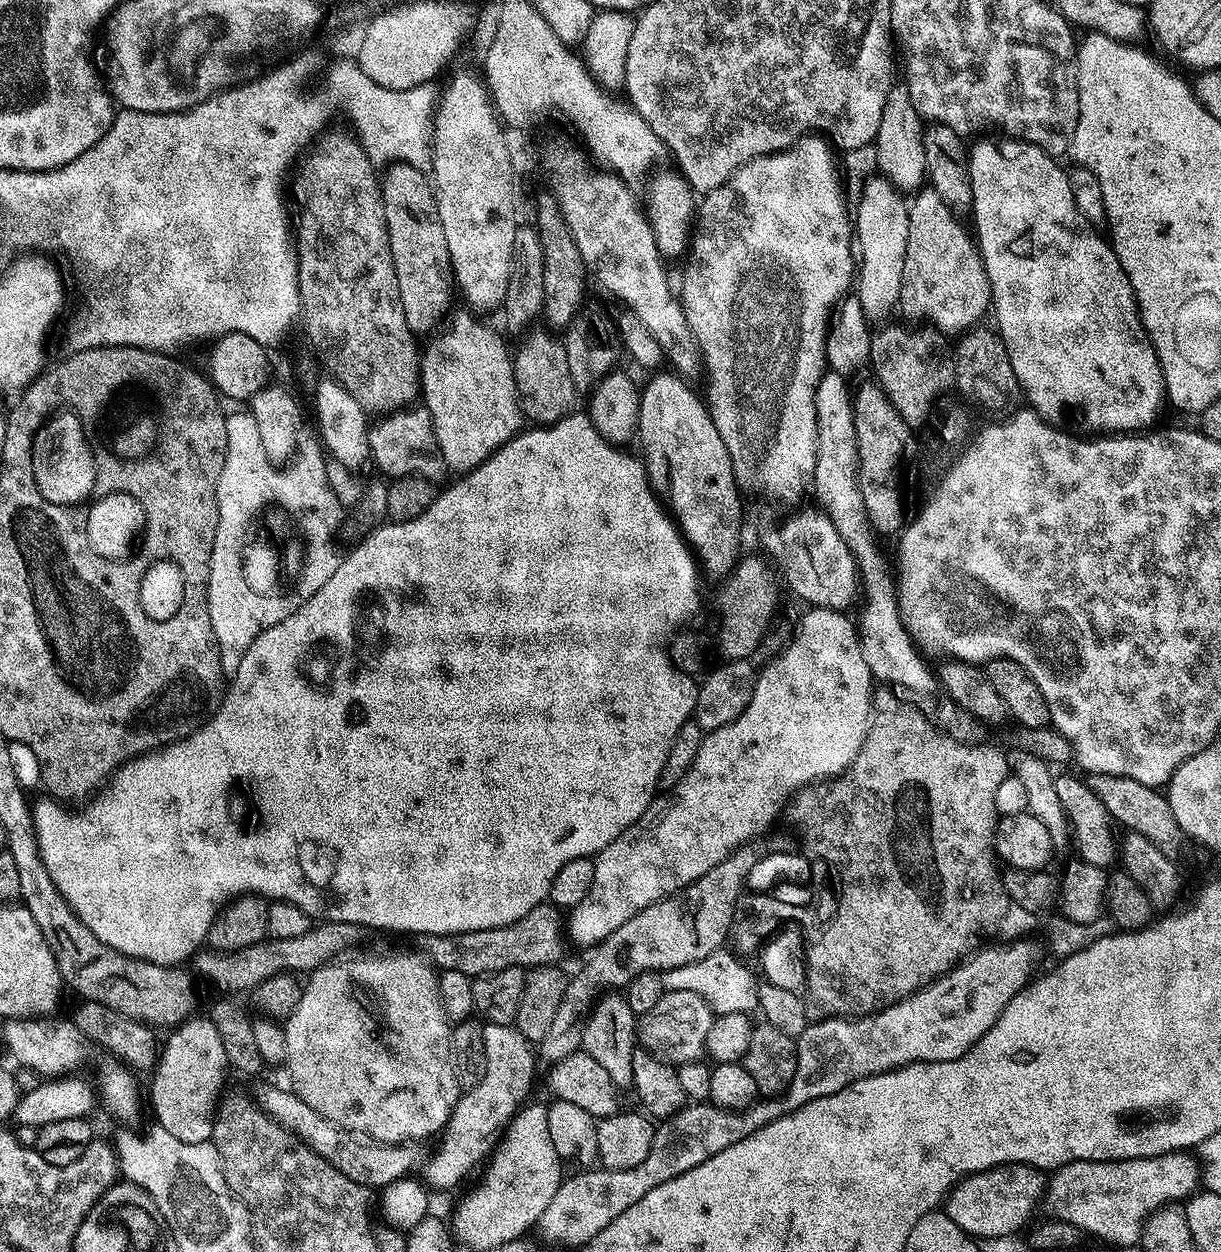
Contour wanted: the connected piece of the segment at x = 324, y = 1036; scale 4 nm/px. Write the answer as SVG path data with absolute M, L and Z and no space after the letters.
M415 951L396 952L393 956L360 956L357 960L340 958L331 964L316 969L303 981L298 998L298 1006L283 1021L282 1027L286 1038L286 1068L292 1079L291 1091L295 1092L306 1106L318 1110L322 1118L330 1118L330 1122L338 1122L338 1126L346 1126L346 1130L358 1130L362 1134L370 1134L383 1144L408 1144L412 1140L424 1140L427 1136L435 1137L450 1118L452 1107L458 1099L458 1081L450 1062L450 1034L452 1033L448 1016L442 1010L440 1001L440 978L437 969L433 968L423 956Z

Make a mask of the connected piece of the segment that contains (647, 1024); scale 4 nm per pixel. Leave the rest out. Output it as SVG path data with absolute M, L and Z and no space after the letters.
M690 990L665 991L664 997L642 1017L636 1026L639 1047L666 1064L679 1066L694 1062L705 1055L706 1034L714 1019L711 1007L698 994Z

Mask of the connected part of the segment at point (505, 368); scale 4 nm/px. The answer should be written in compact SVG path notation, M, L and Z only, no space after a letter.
M456 316L451 317L450 323L447 325L448 332L444 333L434 344L426 347L422 352L422 359L420 362L420 370L422 373L422 404L423 407L430 410L430 418L434 422L434 434L438 442L438 450L442 450L442 458L448 464L449 469L456 474L467 474L473 472L477 466L486 463L491 456L500 449L507 440L511 440L513 436L521 431L522 413L520 410L520 400L516 396L516 383L514 382L514 370L512 369L513 353L508 352L508 348L504 345L504 340L492 328L487 328L486 325L480 321L475 320L472 316Z

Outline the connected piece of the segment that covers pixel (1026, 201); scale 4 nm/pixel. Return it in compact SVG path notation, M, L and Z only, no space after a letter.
M992 144L971 145L968 154L968 173L970 186L974 190L971 223L976 223L974 240L988 281L992 283L991 311L996 311L995 331L1000 341L1006 346L1006 354L1010 358L1010 366L1014 366L1014 378L1018 378L1020 390L1027 407L1037 412L1043 420L1055 424L1073 434L1136 434L1141 430L1153 427L1160 407L1165 407L1166 393L1164 375L1158 362L1158 354L1154 350L1152 340L1140 321L1140 311L1136 305L1136 295L1132 293L1130 278L1122 270L1118 258L1114 254L1111 243L1099 236L1097 229L1078 210L1078 202L1074 202L1074 190L1070 190L1068 172L1060 169L1055 159L1041 152L1039 148L1027 147L1017 156L1003 156Z

